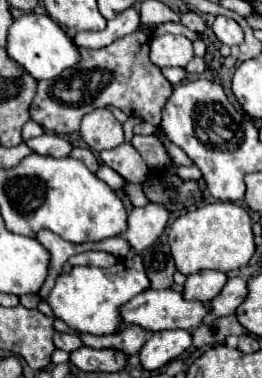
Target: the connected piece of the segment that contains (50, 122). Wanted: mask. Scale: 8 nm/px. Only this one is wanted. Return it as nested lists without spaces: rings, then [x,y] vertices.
[[[140,26],[136,32],[118,38],[106,48],[100,50],[78,48],[80,62],[74,68],[64,70],[54,80],[38,82],[38,92],[30,108],[32,120],[38,122],[46,132],[64,136],[78,132],[84,114],[96,108],[114,106],[120,108],[126,116],[140,116],[152,126],[158,126],[162,106],[172,94],[172,84],[162,76],[160,68],[150,62],[148,44],[150,44],[150,28]]]

